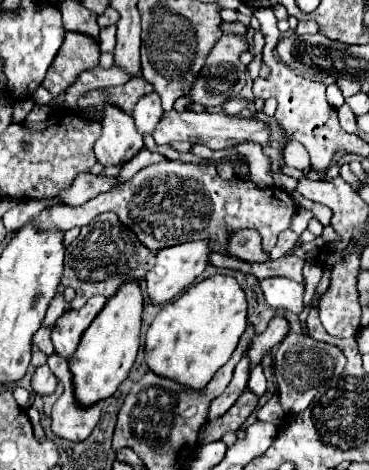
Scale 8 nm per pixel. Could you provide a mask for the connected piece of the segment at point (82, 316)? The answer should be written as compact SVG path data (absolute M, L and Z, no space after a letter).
M93 296L91 300L87 300L87 304L83 308L69 310L55 322L51 338L55 344L55 352L61 358L71 358L71 354L79 346L79 340L81 340L85 328L101 312L105 302L107 302L105 296Z

